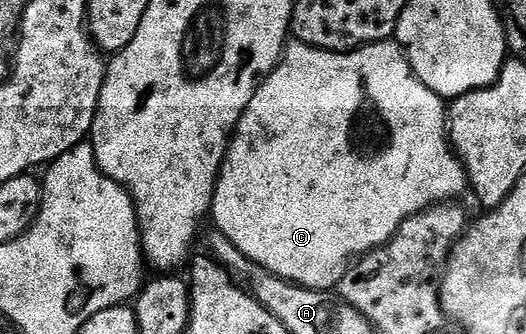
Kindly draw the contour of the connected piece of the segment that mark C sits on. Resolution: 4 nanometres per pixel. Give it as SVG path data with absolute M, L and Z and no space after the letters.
M288 43L282 60L257 90L257 94L253 94L253 102L249 102L245 114L239 119L239 125L235 127L235 135L227 147L227 156L215 187L214 211L219 211L227 219L225 231L233 246L237 246L237 250L241 250L241 254L253 262L265 266L271 275L280 276L303 288L322 292L334 289L354 261L388 244L410 216L416 216L434 204L458 201L459 195L468 191L467 172L451 147L447 130L448 111L443 97L429 90L429 86L415 77L415 71L398 43L366 44L354 52L326 52L308 44Z

